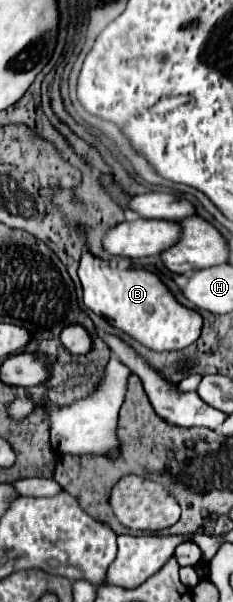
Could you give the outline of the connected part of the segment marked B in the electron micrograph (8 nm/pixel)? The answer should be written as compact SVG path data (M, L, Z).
M84 251L78 267L78 277L84 287L84 303L88 309L92 309L96 315L106 317L114 327L126 331L136 341L154 351L184 349L200 337L200 313L180 305L170 293L170 289L160 281L160 277L150 271L118 271L110 267L110 261L100 259L90 251Z

